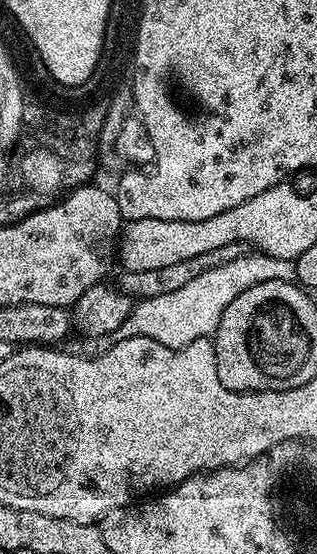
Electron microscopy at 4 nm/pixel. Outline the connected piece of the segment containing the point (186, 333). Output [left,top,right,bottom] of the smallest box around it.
[93,253,294,355]

